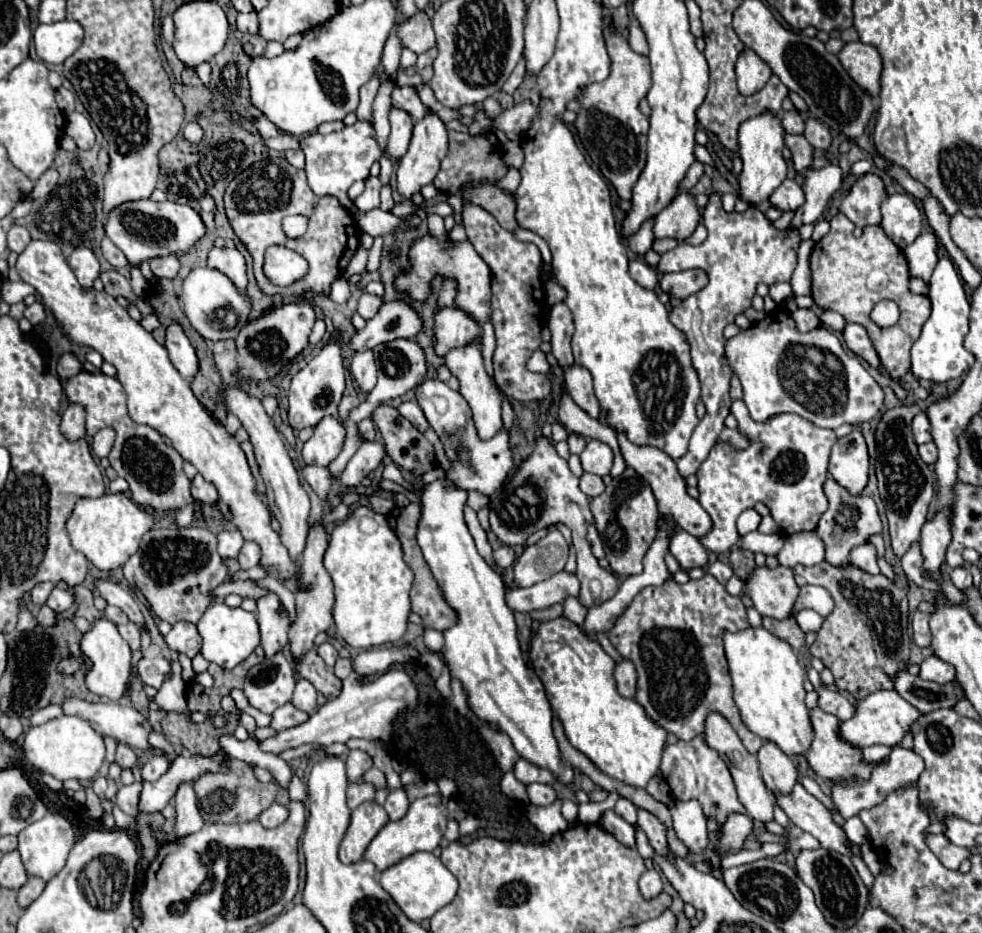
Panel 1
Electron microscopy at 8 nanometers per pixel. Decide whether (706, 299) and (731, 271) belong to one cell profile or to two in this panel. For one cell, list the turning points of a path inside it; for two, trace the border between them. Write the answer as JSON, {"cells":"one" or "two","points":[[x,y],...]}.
{"cells":"one","points":[[716,286]]}

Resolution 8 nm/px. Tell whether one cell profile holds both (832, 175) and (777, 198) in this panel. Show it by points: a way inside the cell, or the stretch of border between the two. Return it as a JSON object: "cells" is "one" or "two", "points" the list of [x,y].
{"cells":"two","points":[[794,212],[796,212],[796,209],[798,209],[798,207],[801,207],[805,203],[805,193],[803,190],[803,186]]}

